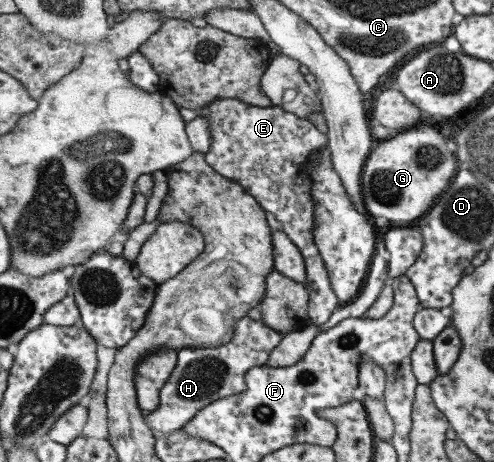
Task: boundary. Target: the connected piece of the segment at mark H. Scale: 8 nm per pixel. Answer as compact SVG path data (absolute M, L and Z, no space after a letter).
M246 316L238 319L226 344L178 349L175 367L159 390L158 406L148 414L143 413L150 423L150 428L162 434L178 432L203 406L219 398L242 392L245 389L245 372L253 366L264 365L269 352L286 335Z

